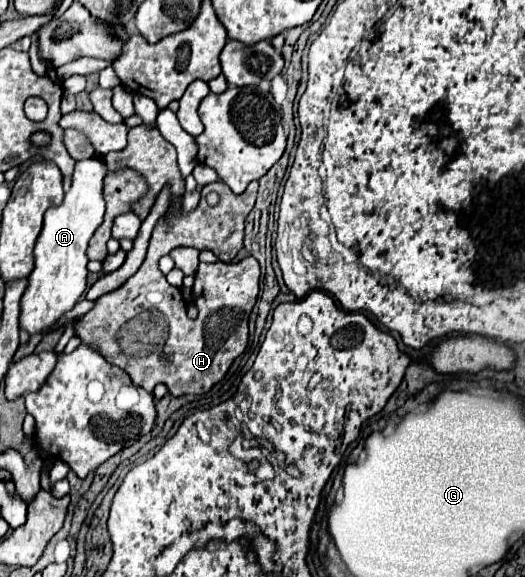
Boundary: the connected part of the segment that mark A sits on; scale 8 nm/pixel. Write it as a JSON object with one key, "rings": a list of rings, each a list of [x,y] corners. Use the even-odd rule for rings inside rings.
{"rings":[[[87,158],[75,164],[73,182],[69,192],[59,206],[45,212],[43,230],[35,244],[35,270],[29,274],[29,286],[21,298],[21,328],[29,334],[43,332],[53,326],[67,310],[75,306],[79,296],[87,288],[87,244],[95,230],[103,222],[105,200],[103,200],[103,180],[107,176],[107,166],[101,158]]]}

